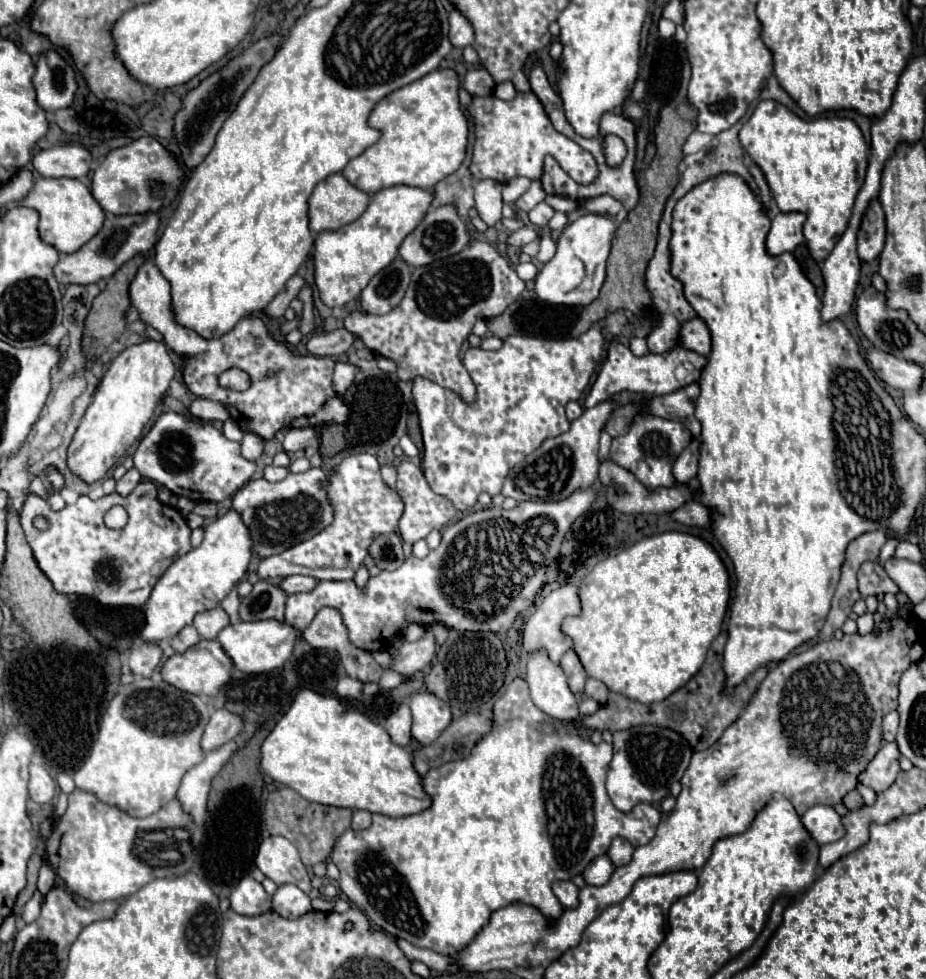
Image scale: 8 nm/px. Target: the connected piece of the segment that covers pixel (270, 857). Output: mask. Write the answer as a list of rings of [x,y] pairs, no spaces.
[[[270,836],[260,844],[256,854],[256,866],[266,878],[274,880],[278,886],[294,884],[304,892],[312,890],[308,870],[302,864],[296,846],[282,836]]]

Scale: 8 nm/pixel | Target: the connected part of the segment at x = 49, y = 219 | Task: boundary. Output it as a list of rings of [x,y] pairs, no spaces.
[[[38,178],[28,198],[18,204],[36,208],[40,212],[40,236],[58,252],[76,252],[88,242],[104,224],[104,210],[94,200],[90,188],[74,178]]]

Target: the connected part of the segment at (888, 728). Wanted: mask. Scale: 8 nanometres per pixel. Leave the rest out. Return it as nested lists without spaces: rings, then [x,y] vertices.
[[[892,710],[890,714],[884,716],[884,722],[882,722],[882,740],[884,742],[894,742],[896,730],[898,730],[898,712]]]

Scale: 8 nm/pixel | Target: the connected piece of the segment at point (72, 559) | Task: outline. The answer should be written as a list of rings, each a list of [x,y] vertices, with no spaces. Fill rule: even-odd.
[[[142,480],[128,496],[120,496],[118,492],[112,492],[98,500],[78,496],[76,504],[68,504],[58,512],[42,510],[50,520],[50,528],[46,532],[38,532],[32,526],[32,504],[46,502],[44,498],[30,494],[20,512],[20,524],[34,552],[38,568],[46,574],[46,578],[60,594],[88,596],[102,606],[112,608],[140,608],[150,598],[150,592],[158,580],[152,574],[154,564],[160,560],[176,558],[180,550],[182,554],[190,550],[190,526],[178,510],[164,506],[158,500],[158,488],[150,480]],[[116,504],[124,506],[130,516],[128,524],[122,530],[110,530],[102,520],[104,512]]]

